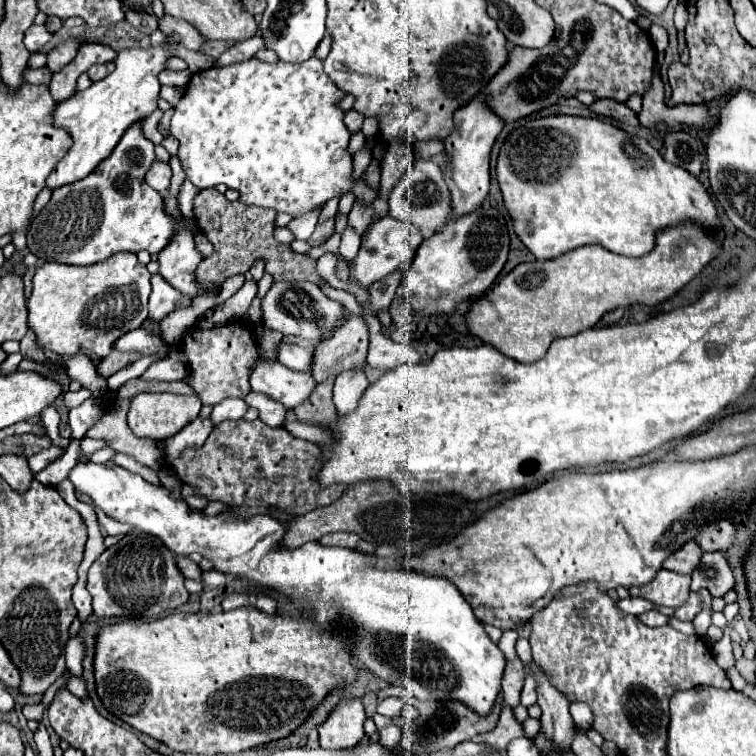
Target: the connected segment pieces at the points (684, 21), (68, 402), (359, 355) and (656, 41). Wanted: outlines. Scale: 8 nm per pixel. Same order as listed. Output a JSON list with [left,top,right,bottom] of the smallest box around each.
[[674,3,688,31],[64,389,92,409],[310,315,368,381],[648,25,668,52]]

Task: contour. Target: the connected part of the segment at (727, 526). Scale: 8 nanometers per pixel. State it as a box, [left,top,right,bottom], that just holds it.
[696,519,736,551]

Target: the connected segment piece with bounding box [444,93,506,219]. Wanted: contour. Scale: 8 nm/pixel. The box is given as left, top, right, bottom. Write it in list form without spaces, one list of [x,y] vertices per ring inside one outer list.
[[[478,93],[466,107],[458,109],[454,113],[456,131],[444,141],[446,153],[448,153],[448,167],[444,171],[446,183],[452,193],[452,219],[458,219],[460,215],[466,215],[470,211],[476,211],[490,189],[490,151],[504,129],[504,121],[482,101],[482,93]]]

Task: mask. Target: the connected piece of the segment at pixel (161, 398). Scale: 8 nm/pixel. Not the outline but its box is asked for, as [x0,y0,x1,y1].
[128,393,202,439]

